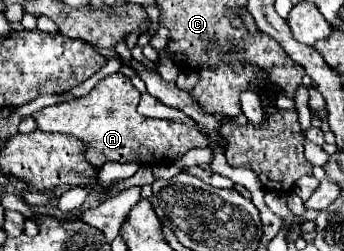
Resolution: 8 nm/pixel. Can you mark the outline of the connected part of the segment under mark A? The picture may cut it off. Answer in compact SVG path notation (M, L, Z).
M117 72L103 78L89 94L47 106L33 114L37 128L43 132L69 134L83 140L87 148L87 160L93 166L103 166L105 162L135 162L135 164L155 164L161 160L179 160L187 150L207 147L207 138L186 124L173 120L147 118L137 112L141 92L131 84L131 80Z

